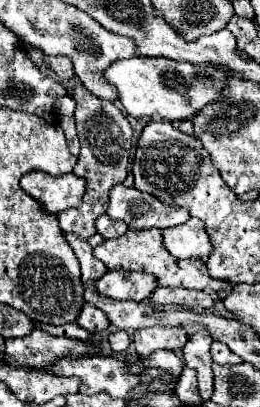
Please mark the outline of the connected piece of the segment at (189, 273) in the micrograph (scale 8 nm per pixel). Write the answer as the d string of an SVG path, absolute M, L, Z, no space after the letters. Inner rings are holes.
M148 228L148 230L128 230L124 236L106 240L100 246L94 248L94 256L106 264L106 268L124 268L124 270L140 270L156 276L158 286L178 286L178 288L204 288L208 292L222 292L230 284L224 280L210 278L204 262L200 258L186 258L178 260L162 244L162 234L158 228Z

